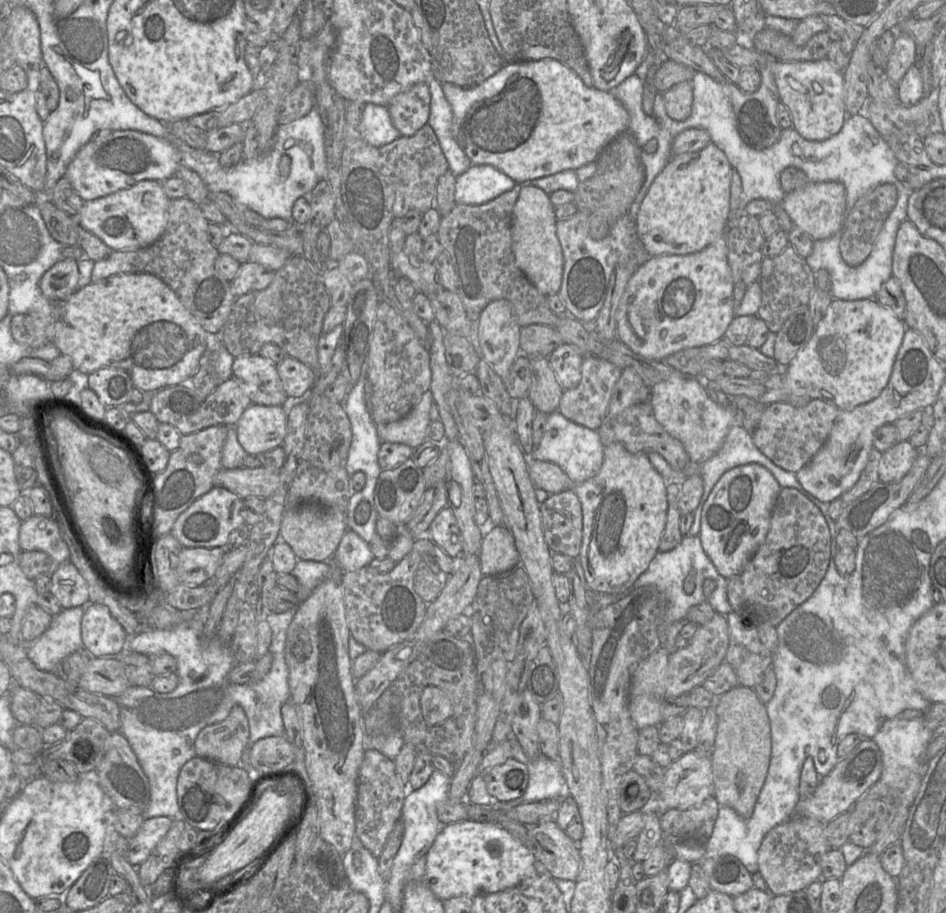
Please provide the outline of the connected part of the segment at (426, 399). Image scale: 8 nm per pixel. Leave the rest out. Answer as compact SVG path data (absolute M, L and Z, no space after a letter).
M427 390L405 417L388 424L377 424L376 431L380 440L406 444L411 448L418 447L425 441L431 424L430 409L432 403L432 393Z

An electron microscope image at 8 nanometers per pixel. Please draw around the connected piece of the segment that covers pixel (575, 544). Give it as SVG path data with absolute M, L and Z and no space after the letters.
M572 489L552 494L540 505L544 539L552 553L577 559L583 535L579 498Z

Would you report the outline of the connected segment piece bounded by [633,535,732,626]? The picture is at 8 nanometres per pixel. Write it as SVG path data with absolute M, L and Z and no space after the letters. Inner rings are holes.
M699 535L684 536L681 542L672 550L658 552L652 559L647 570L635 581L633 588L643 586L655 586L668 600L668 608L663 616L663 623L669 626L676 621L688 621L687 613L692 606L699 604L709 604L717 613L727 616L732 612L731 605L727 597L727 581L722 576L704 552ZM687 578L694 578L695 589L691 594L684 591L684 581ZM705 580L713 580L716 588L710 596L703 593L703 583Z

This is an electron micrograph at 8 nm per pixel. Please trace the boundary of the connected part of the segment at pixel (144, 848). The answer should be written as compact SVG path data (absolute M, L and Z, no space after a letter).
M164 816L144 819L137 833L129 839L126 860L133 866L140 866L168 832L172 822L173 819Z

